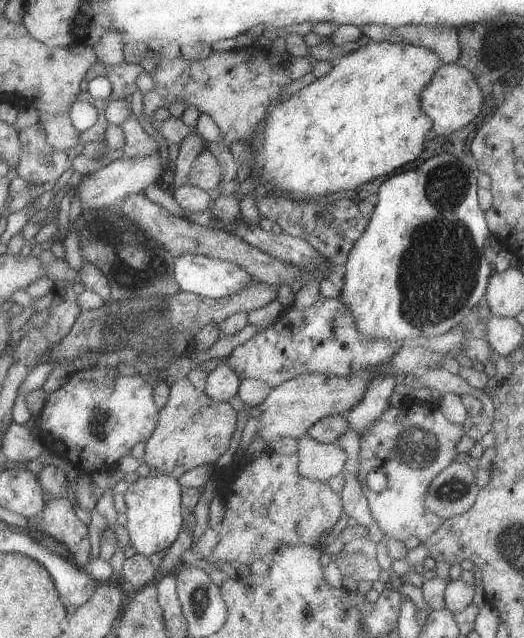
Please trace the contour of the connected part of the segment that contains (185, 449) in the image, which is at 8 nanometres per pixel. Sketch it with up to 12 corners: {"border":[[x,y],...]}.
{"border":[[176,379],[143,461],[179,478],[210,465],[237,410]]}

